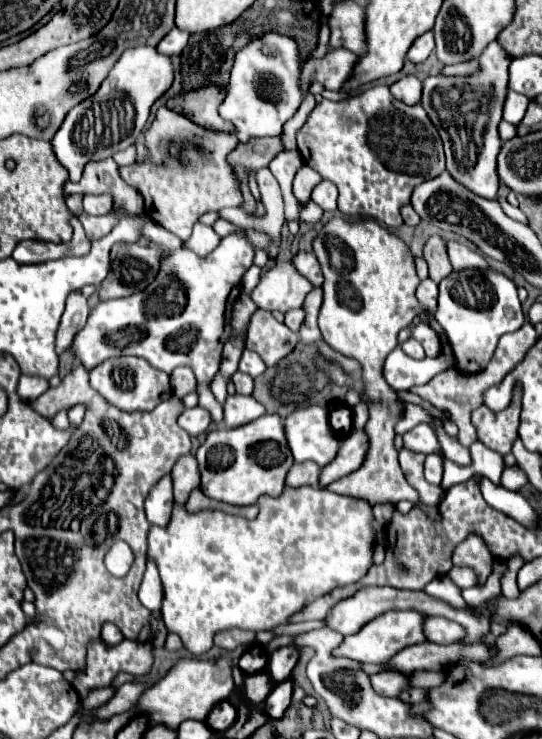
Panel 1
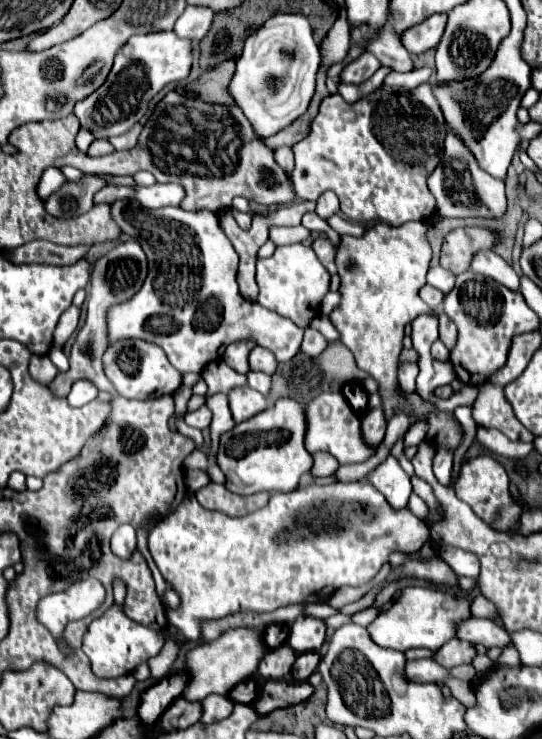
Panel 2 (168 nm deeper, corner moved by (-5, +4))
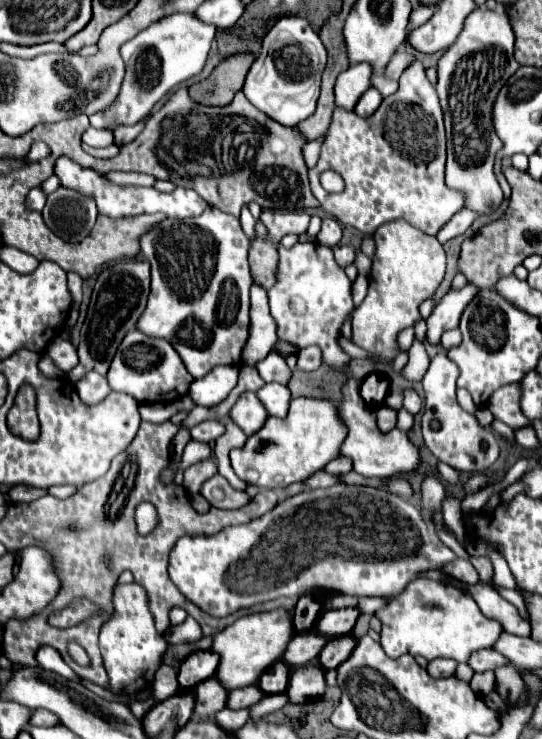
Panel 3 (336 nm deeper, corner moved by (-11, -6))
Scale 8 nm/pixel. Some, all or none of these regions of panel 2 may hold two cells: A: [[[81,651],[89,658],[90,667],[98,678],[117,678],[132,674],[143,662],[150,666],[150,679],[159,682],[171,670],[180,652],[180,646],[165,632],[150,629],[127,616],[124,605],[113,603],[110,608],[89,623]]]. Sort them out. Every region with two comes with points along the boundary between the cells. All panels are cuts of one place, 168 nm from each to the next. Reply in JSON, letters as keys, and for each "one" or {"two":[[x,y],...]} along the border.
{"A":{"two":[[165,634],[161,649],[147,661]]}}

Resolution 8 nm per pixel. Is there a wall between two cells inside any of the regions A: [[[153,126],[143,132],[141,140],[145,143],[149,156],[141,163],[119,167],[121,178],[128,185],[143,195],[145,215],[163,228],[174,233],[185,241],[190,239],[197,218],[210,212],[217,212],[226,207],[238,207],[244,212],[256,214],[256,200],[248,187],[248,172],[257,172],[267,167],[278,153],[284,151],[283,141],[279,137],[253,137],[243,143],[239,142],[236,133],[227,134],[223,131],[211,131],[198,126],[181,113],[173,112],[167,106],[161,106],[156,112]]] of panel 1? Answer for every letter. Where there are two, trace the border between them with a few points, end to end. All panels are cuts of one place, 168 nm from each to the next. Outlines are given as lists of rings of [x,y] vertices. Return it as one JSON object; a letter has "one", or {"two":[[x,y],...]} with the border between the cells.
{"A":{"two":[[239,142],[227,155],[226,162],[238,180],[238,188],[242,196],[240,205]]}}

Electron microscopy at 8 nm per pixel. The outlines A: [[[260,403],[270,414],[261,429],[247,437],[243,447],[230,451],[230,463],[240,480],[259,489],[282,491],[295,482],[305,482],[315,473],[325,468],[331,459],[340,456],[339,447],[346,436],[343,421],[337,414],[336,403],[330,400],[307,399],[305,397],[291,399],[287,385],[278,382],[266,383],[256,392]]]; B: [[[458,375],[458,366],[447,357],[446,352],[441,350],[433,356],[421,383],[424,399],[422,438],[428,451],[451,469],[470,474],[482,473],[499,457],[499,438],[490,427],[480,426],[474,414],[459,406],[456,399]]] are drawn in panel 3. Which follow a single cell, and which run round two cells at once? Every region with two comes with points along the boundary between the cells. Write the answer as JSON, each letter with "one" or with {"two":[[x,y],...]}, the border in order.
{"A":{"two":[[292,399],[289,402],[286,413],[282,417],[270,415]]},"B":"one"}

